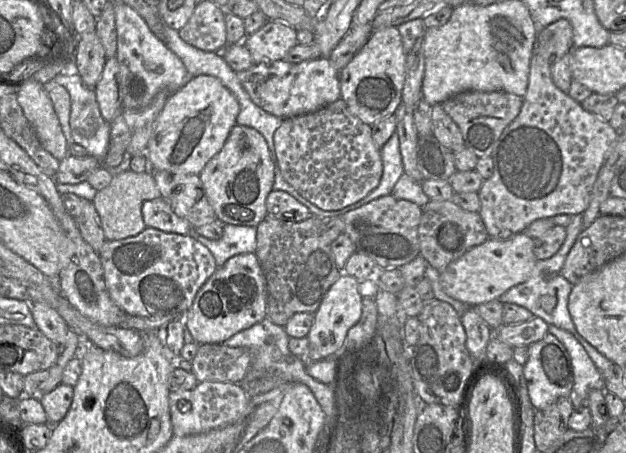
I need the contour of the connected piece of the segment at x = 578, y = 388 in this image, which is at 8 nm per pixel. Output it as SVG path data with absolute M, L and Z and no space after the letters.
M548 324L548 332L565 346L571 359L574 384L568 398L572 401L573 409L578 404L586 404L587 395L592 389L605 390L603 374L573 334L553 324Z

